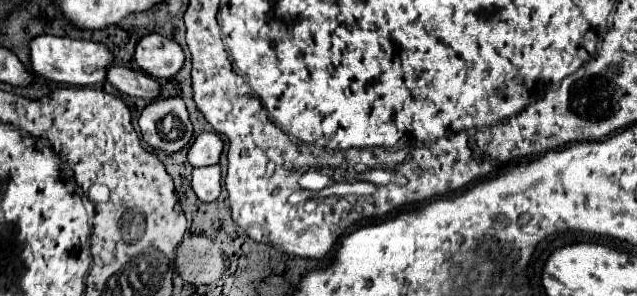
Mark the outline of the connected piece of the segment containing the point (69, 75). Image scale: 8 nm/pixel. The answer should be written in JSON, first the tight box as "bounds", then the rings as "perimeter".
{"bounds":[29,36,113,86],"perimeter":[[[35,36],[29,42],[29,58],[35,74],[41,74],[53,82],[73,86],[89,86],[105,82],[105,68],[113,64],[113,54],[103,44],[57,36]]]}

